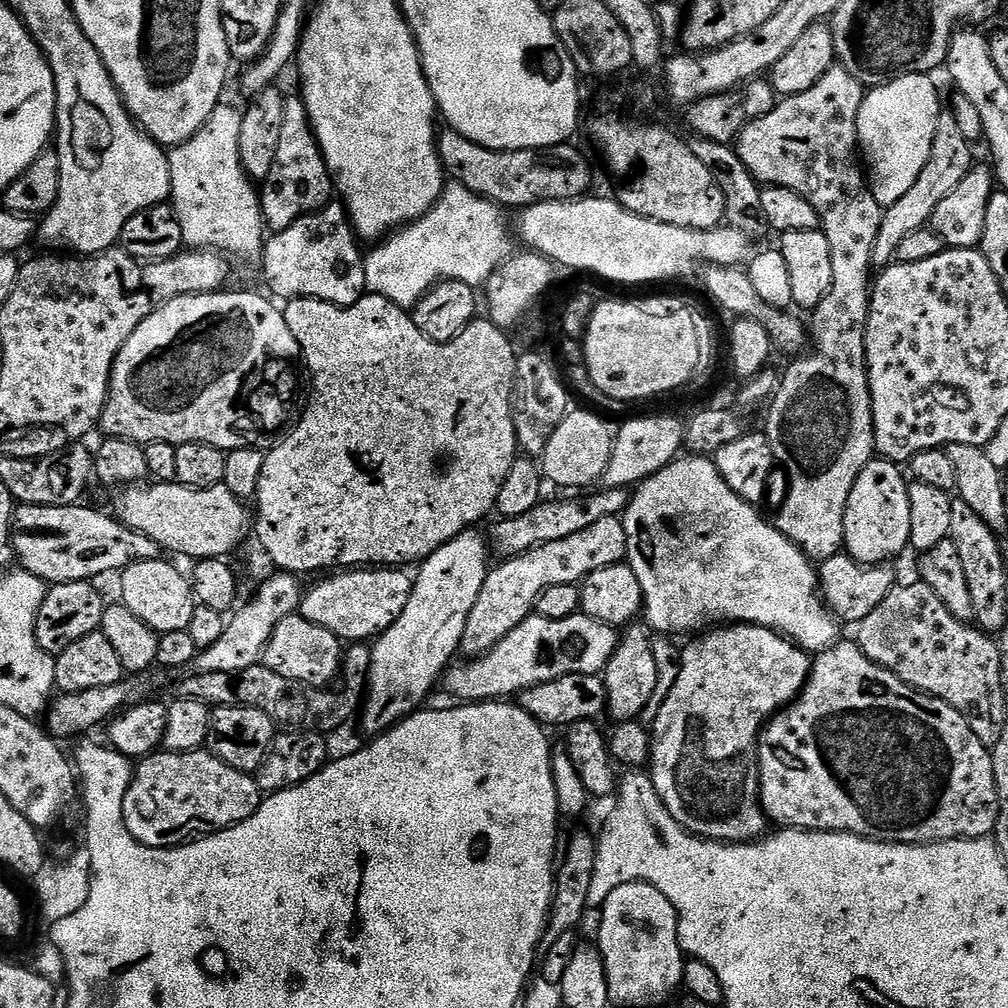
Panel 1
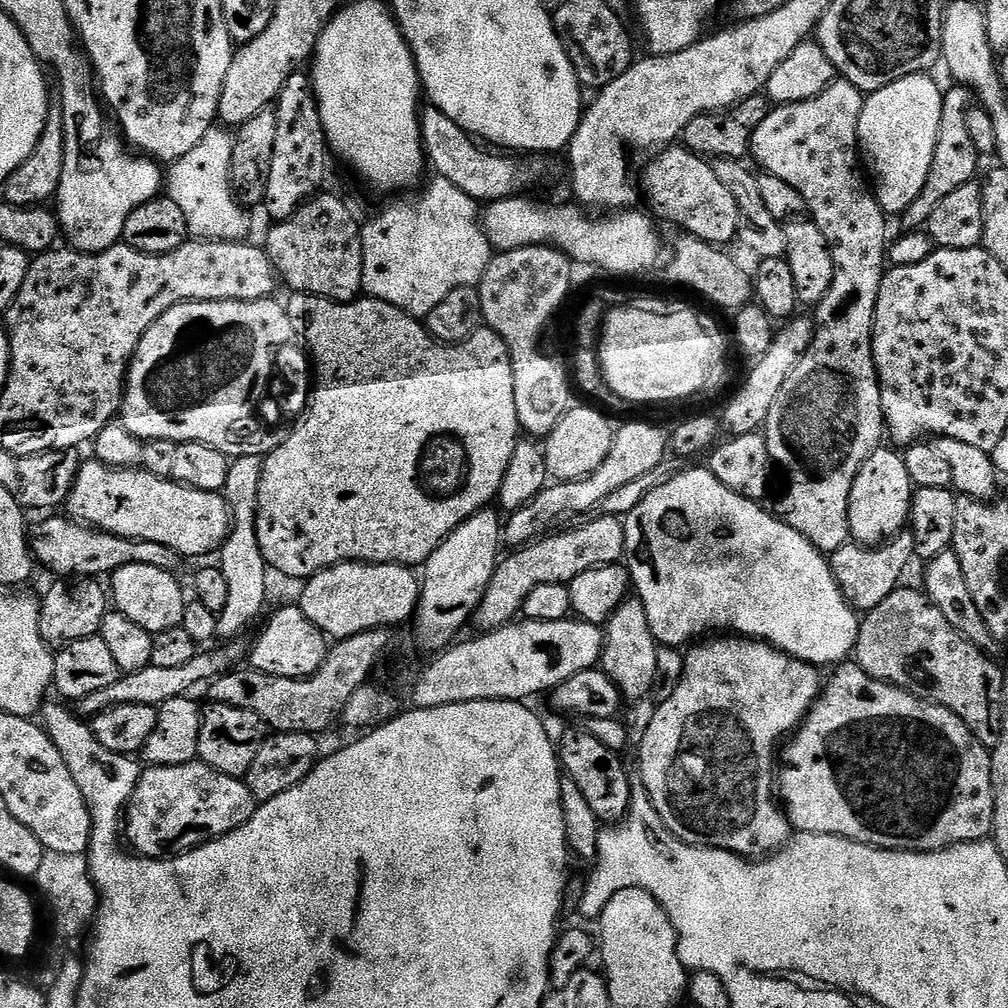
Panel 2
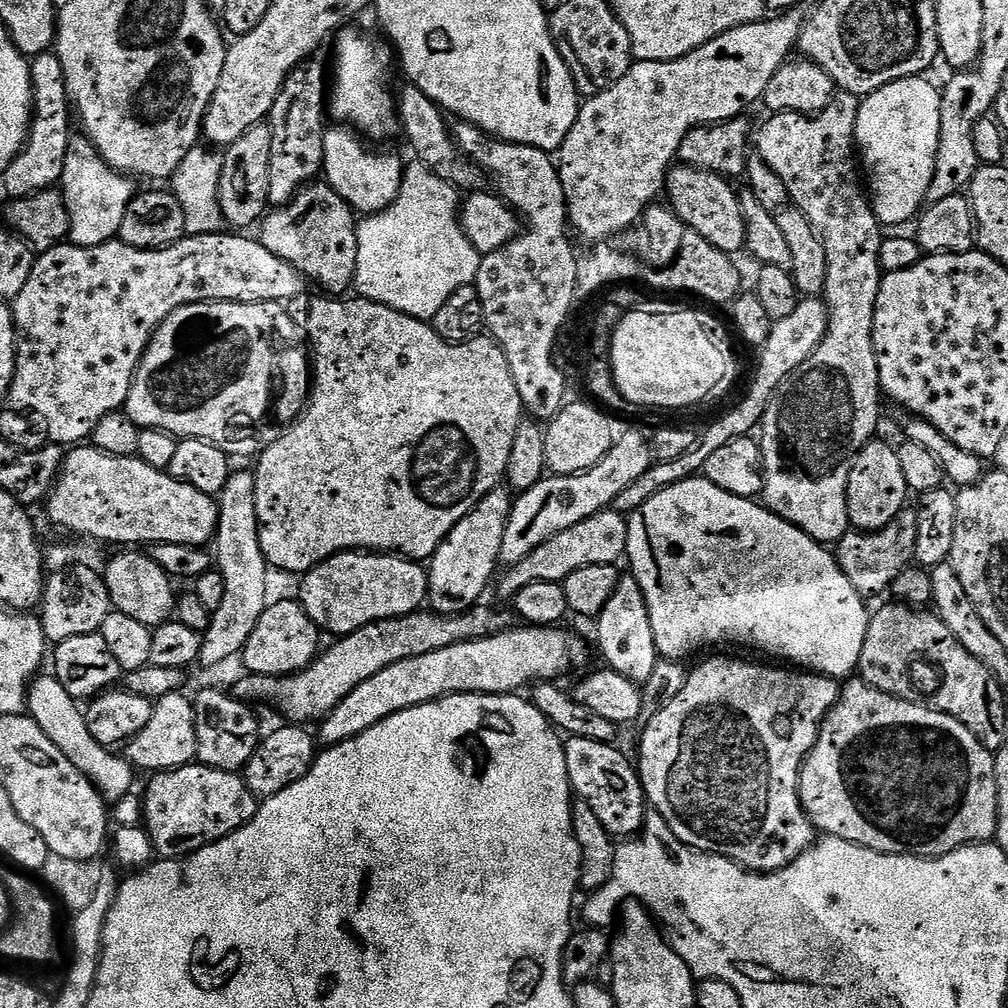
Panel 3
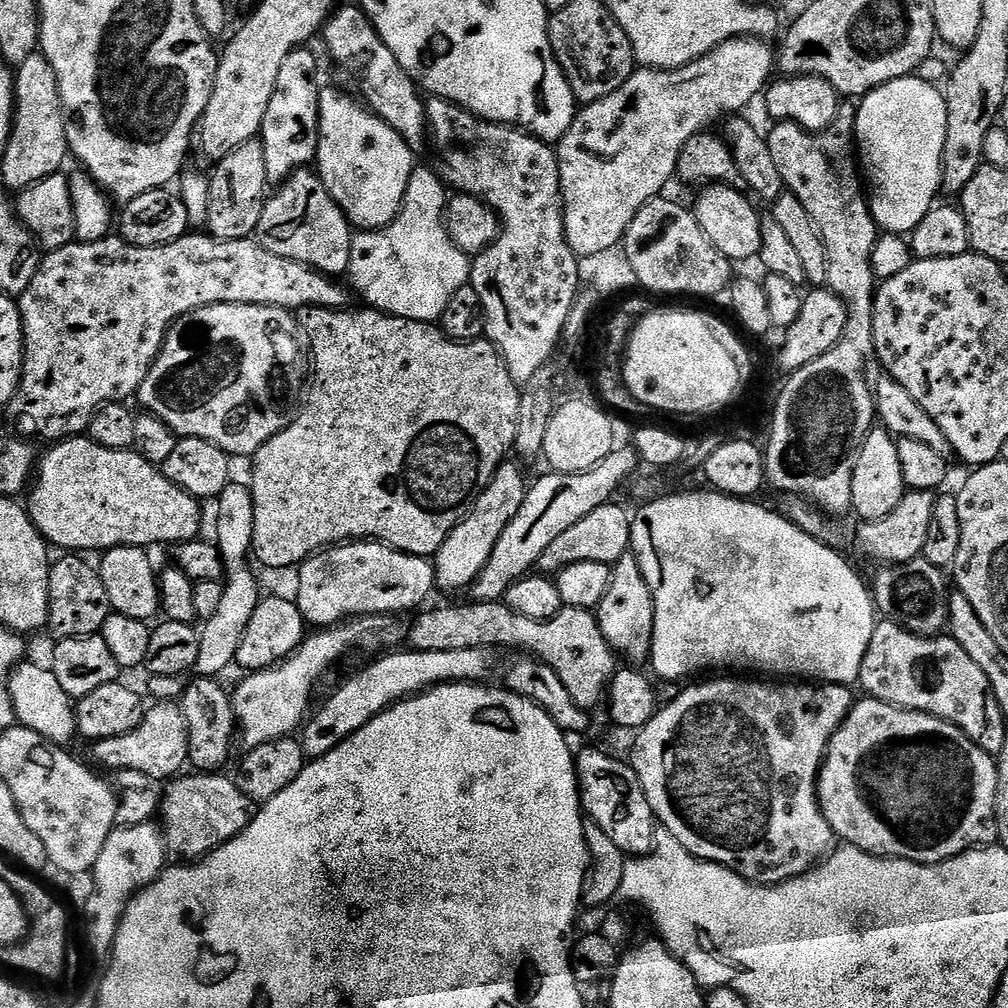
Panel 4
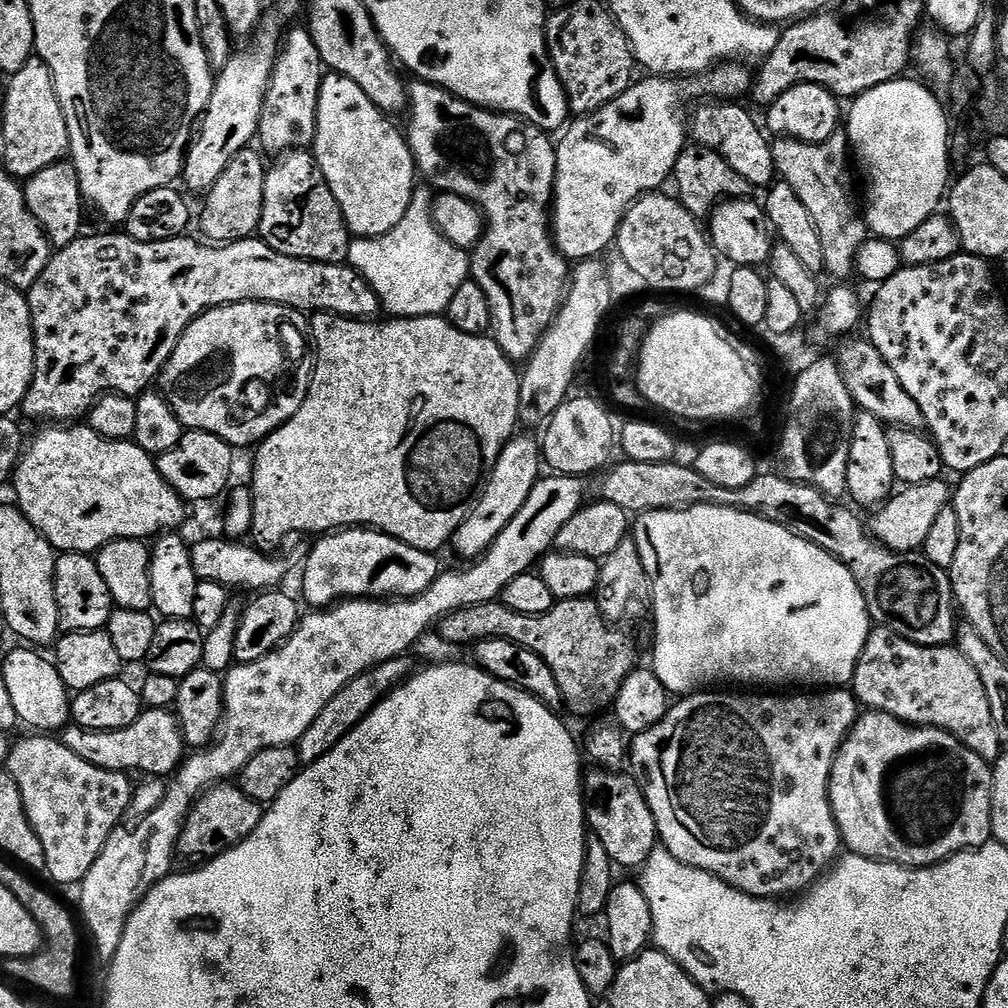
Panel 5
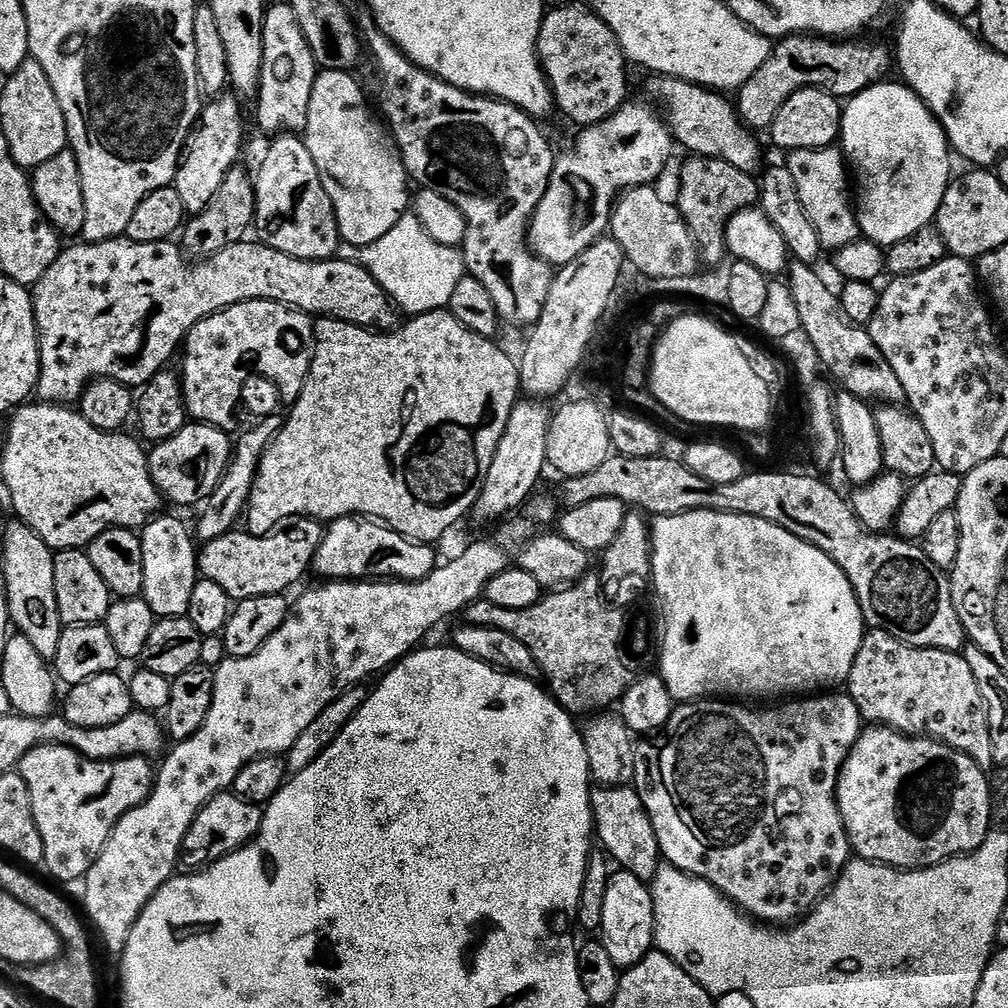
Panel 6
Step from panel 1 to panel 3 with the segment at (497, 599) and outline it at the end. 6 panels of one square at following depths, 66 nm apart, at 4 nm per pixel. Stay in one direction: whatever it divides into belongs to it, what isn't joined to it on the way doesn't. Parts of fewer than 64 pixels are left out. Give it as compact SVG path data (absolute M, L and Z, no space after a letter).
M605 510L578 522L578 526L570 526L570 530L562 530L562 534L554 534L538 550L530 550L526 558L511 565L504 577L501 575L500 592L508 598L515 598L518 590L530 586L530 582L563 582L574 570L582 570L582 566L619 565L628 551L628 522L621 513Z

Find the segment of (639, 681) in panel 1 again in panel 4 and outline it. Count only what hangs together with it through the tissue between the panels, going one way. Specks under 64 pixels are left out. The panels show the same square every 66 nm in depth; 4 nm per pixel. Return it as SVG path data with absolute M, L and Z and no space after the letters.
M629 554L622 556L611 565L612 573L606 594L602 602L594 609L596 620L600 623L602 634L612 651L624 656L629 665L640 666L652 655L652 635L654 634L654 598L646 578L638 566L636 557Z

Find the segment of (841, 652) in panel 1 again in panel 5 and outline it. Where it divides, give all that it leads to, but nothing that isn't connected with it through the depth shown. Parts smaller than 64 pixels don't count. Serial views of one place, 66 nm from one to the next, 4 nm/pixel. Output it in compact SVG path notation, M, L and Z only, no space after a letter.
M864 710L856 717L848 736L842 742L838 754L834 758L832 773L828 778L828 801L834 814L834 822L840 831L843 847L851 855L865 856L871 860L887 860L889 864L903 864L906 868L929 868L932 864L941 864L959 852L980 848L992 840L990 826L990 810L992 809L992 770L989 761L978 758L974 750L970 750L958 738L937 728L919 728L917 724L903 724L885 712Z

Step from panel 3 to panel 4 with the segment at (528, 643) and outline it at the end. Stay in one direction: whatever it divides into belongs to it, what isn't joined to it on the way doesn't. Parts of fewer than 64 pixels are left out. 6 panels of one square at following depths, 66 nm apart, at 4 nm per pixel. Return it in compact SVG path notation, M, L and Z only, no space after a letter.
M482 648L474 650L430 650L429 652L417 652L407 650L408 652L392 652L389 656L380 656L373 664L365 666L361 672L356 672L349 678L345 684L340 684L336 688L336 693L321 706L320 709L313 711L307 717L303 725L302 743L304 745L304 754L309 761L322 758L334 750L350 734L362 730L366 722L370 722L380 712L386 711L394 704L408 699L409 696L419 696L421 692L428 691L429 688L436 687L437 684L463 684L465 682L484 682L489 678L488 671L492 668L492 660L487 651Z

